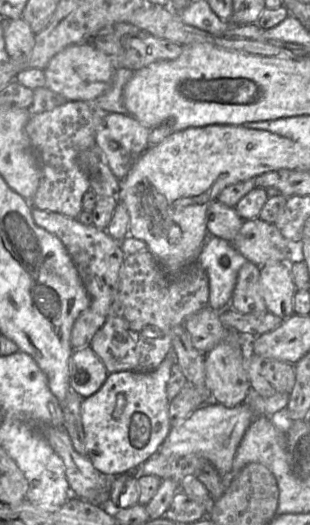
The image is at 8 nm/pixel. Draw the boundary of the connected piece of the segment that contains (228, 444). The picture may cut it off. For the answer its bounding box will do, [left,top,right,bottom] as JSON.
[159,391,290,478]

